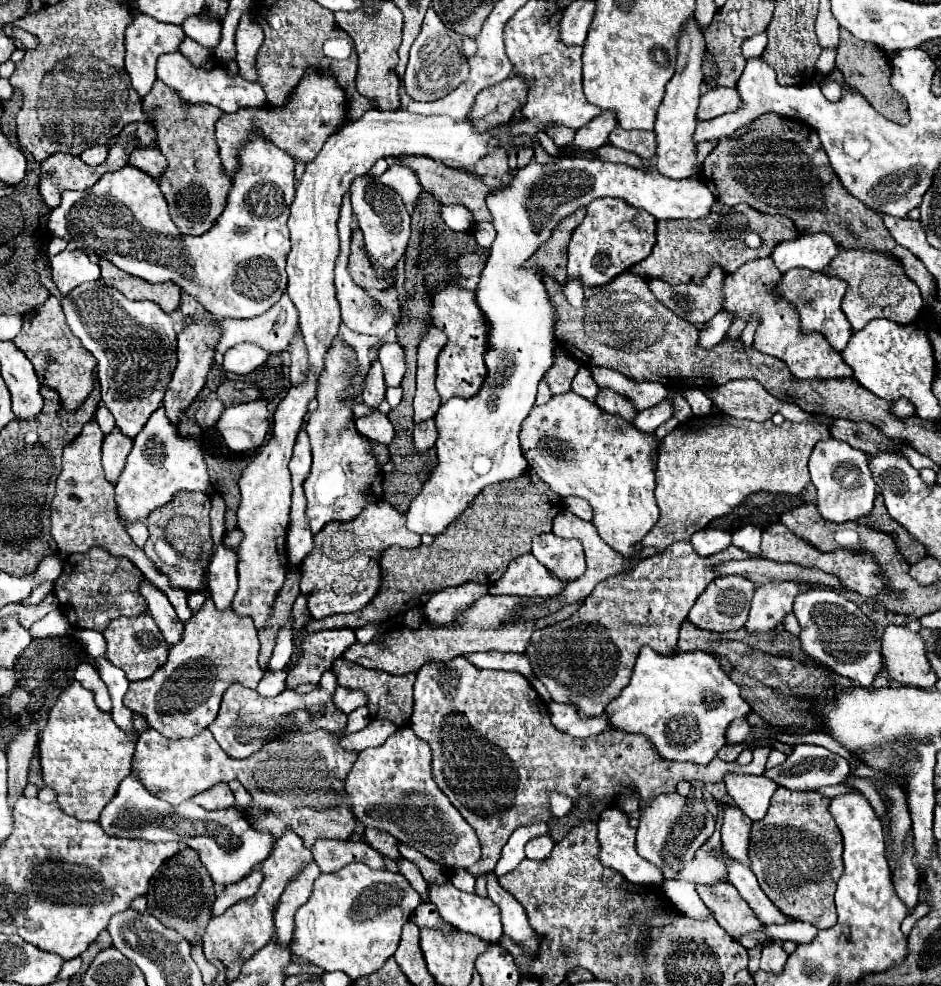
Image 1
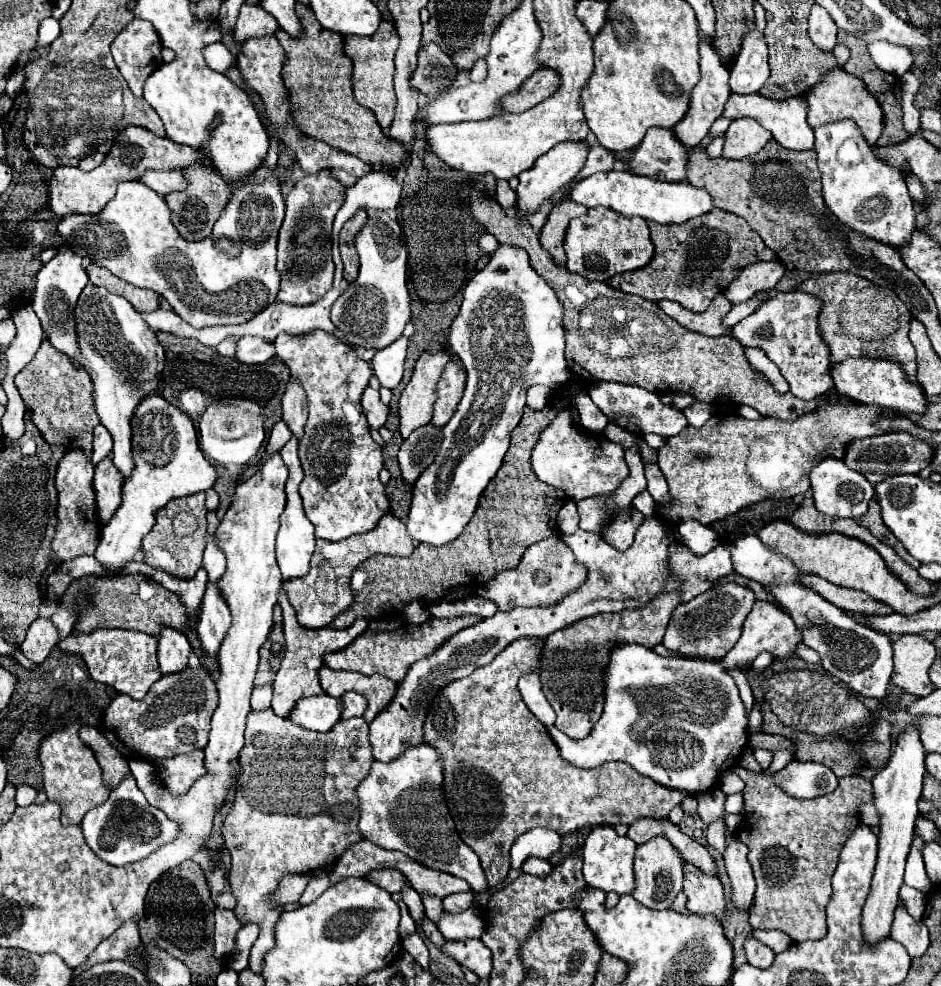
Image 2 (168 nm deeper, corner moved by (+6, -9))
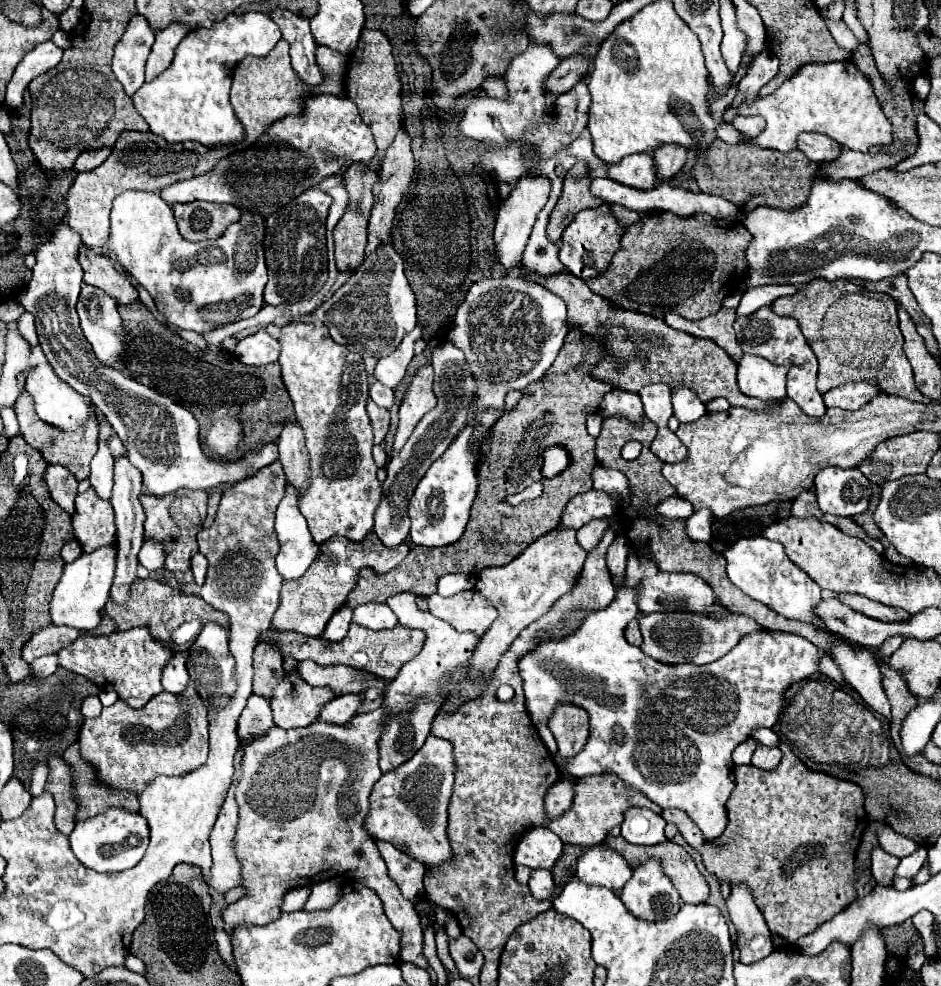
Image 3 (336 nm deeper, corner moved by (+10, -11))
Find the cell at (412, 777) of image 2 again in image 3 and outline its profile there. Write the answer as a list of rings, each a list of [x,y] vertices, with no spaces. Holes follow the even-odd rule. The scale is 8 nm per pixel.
[[[428,736],[424,746],[400,768],[384,772],[370,794],[370,812],[364,820],[366,832],[374,840],[394,844],[406,856],[424,866],[442,866],[452,860],[452,848],[446,834],[448,800],[452,796],[454,766],[452,744],[448,740]]]

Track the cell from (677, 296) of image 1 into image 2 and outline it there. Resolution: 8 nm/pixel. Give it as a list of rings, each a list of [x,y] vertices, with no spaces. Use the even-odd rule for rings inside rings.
[[[718,294],[714,298],[714,302],[710,304],[710,308],[706,312],[700,312],[700,314],[694,314],[694,312],[682,308],[680,304],[670,302],[670,300],[662,300],[662,302],[658,302],[658,306],[670,318],[674,318],[678,324],[682,324],[684,328],[688,328],[692,332],[700,332],[700,334],[706,334],[706,336],[726,336],[726,334],[732,332],[730,328],[722,326],[724,316],[732,308],[732,304],[728,302],[728,298],[724,298],[724,294]]]

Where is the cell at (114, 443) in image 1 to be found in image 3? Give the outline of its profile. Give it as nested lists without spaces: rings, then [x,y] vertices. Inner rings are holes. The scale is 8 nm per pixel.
[[[94,488],[78,494],[76,514],[72,516],[74,536],[84,552],[112,544],[116,538],[116,524],[110,500],[102,500]]]

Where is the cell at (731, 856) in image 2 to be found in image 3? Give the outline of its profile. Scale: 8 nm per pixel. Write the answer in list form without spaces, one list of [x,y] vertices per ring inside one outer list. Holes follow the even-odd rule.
[[[744,882],[732,884],[732,892],[726,898],[726,908],[732,924],[738,930],[736,948],[740,950],[740,962],[752,964],[766,958],[772,946],[772,934],[764,922],[762,912],[754,904],[754,896]]]

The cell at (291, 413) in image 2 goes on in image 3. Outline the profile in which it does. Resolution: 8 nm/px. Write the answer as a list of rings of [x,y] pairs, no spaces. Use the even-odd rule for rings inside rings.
[[[284,420],[278,448],[286,480],[302,492],[304,484],[308,484],[308,450],[304,446],[304,430],[298,424]]]

